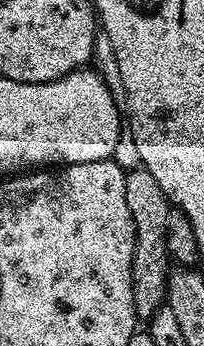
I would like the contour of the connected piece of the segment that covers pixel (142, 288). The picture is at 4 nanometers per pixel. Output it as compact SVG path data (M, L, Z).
M142 167L125 172L126 204L130 207L130 219L134 219L136 242L132 260L132 290L134 311L137 318L150 319L158 310L165 308L168 299L168 275L170 258L166 247L166 227L170 219L170 202L158 187L158 179Z

